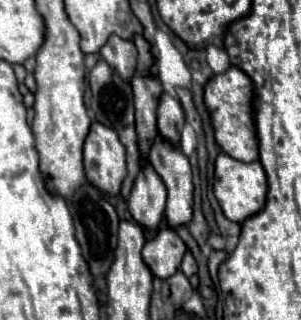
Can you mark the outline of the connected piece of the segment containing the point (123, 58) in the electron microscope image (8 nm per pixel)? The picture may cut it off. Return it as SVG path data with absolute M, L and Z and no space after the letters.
M111 35L109 41L101 47L101 57L115 69L119 77L129 81L137 63L137 47L133 45L131 39Z

